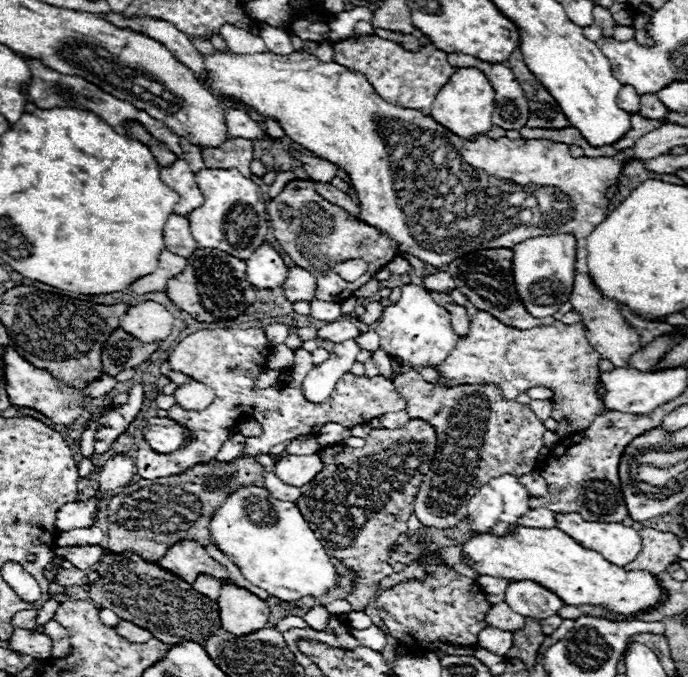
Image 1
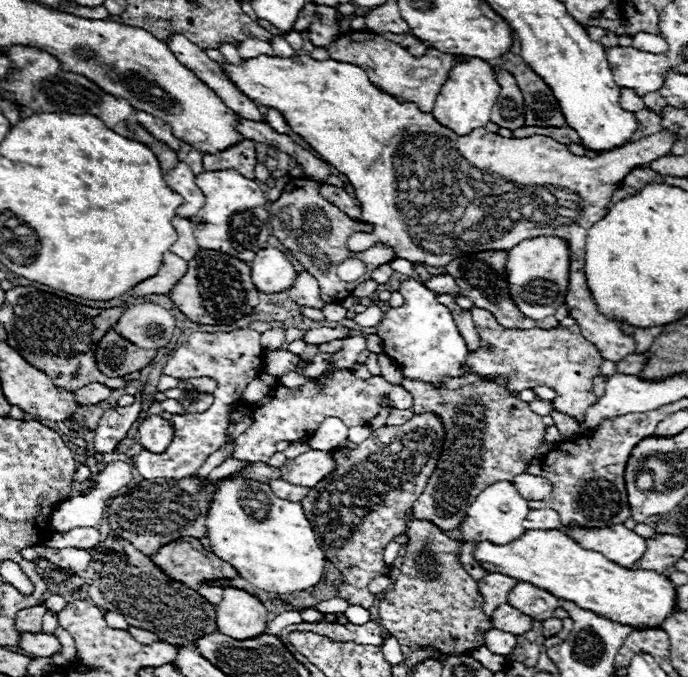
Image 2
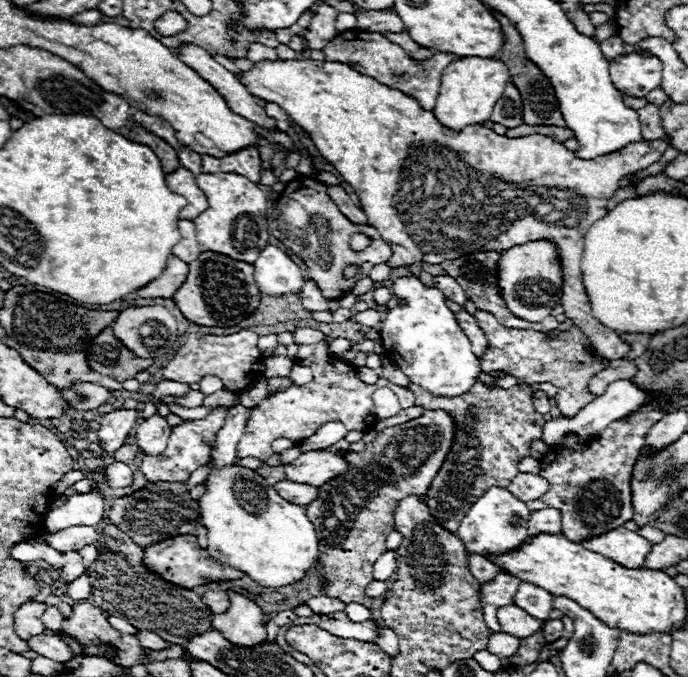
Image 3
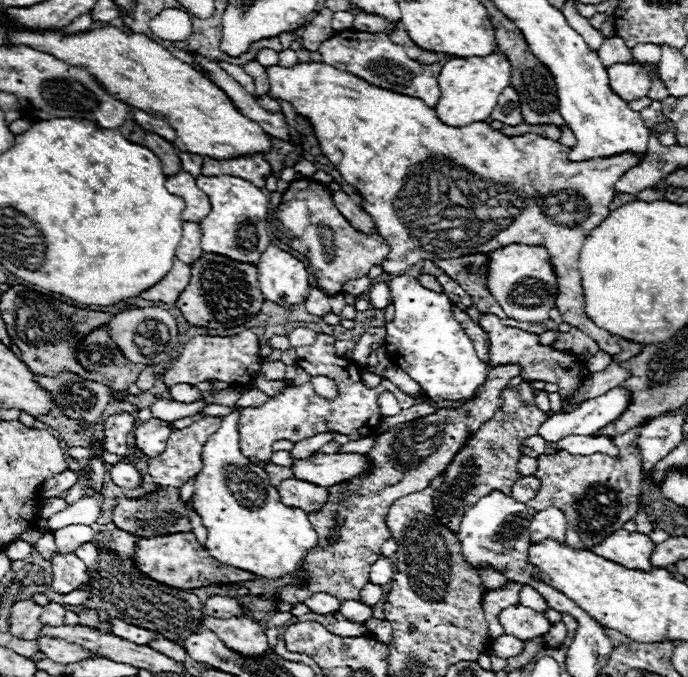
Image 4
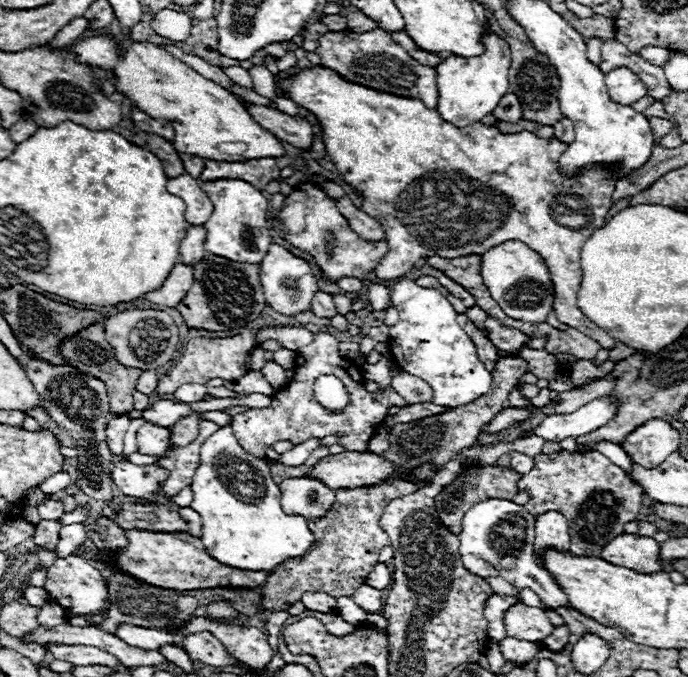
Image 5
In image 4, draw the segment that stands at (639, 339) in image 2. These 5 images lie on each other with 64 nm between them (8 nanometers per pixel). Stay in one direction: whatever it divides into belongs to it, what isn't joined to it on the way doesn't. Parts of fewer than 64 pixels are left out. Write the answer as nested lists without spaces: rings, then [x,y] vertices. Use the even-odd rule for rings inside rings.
[[[620,338],[619,344],[622,348],[622,352],[612,357],[614,361],[624,362],[634,357],[644,349],[644,345],[640,343],[630,342],[626,339]]]

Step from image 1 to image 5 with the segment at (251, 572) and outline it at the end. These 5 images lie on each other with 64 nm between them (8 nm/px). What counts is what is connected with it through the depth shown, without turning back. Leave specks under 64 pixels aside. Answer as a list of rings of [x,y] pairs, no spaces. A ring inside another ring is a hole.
[[[224,426],[216,430],[204,444],[202,444],[202,460],[198,464],[198,470],[192,478],[192,504],[200,518],[202,518],[202,542],[210,556],[214,556],[218,562],[230,568],[238,570],[266,570],[272,572],[278,564],[282,564],[290,556],[302,556],[314,542],[314,536],[308,528],[308,522],[302,516],[288,516],[280,506],[280,488],[272,482],[270,466],[272,464],[286,464],[286,466],[300,466],[306,462],[312,450],[318,448],[318,438],[308,440],[306,444],[294,446],[290,452],[282,454],[278,460],[266,460],[266,458],[254,458],[246,450],[240,448],[240,442],[234,438],[232,428]],[[214,454],[246,454],[242,462],[250,462],[262,478],[266,478],[266,494],[262,494],[262,502],[242,502],[242,498],[234,498],[230,490],[226,490],[226,482],[218,478],[218,466],[214,466]]]

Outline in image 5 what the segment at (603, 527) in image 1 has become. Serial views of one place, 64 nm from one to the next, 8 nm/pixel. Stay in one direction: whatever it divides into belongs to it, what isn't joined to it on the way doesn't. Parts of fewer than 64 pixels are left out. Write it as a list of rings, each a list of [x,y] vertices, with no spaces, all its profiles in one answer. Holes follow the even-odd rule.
[[[638,534],[616,536],[604,548],[602,558],[610,564],[624,566],[628,570],[638,570],[642,574],[654,574],[664,570],[660,562],[660,542]]]

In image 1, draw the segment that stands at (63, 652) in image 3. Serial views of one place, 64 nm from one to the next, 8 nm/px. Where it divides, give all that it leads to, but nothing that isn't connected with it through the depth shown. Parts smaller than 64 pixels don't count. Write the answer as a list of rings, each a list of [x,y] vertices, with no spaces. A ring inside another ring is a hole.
[[[14,628],[14,634],[8,644],[12,650],[18,650],[20,654],[30,654],[32,658],[48,660],[52,656],[52,638],[42,632]]]

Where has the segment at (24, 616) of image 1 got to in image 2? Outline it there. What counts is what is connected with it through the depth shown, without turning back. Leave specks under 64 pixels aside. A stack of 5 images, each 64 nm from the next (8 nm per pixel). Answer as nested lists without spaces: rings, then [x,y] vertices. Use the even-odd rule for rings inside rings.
[[[32,606],[32,608],[24,608],[16,614],[16,630],[22,632],[30,632],[30,634],[38,634],[42,632],[42,616],[46,614],[46,606]]]

